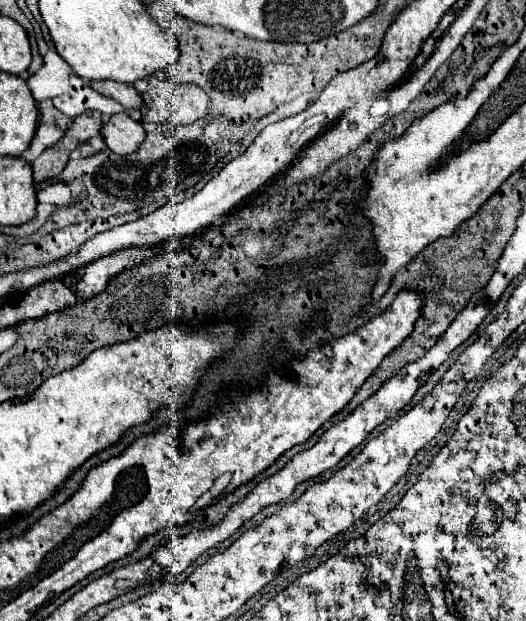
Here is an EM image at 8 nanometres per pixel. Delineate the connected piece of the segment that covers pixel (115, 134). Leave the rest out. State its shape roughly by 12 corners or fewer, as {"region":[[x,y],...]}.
{"region":[[118,113],[104,123],[110,151],[130,155],[146,131],[130,115]]}

